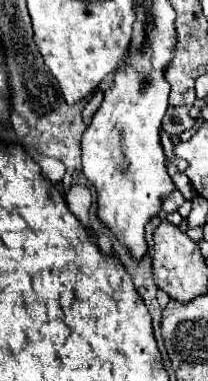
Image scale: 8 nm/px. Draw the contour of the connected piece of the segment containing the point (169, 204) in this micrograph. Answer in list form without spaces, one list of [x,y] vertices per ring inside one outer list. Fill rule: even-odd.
[[[174,189],[170,195],[166,195],[166,197],[162,199],[162,209],[164,209],[166,213],[170,213],[170,211],[176,211],[182,203],[184,203],[182,193],[180,193],[178,189]]]

